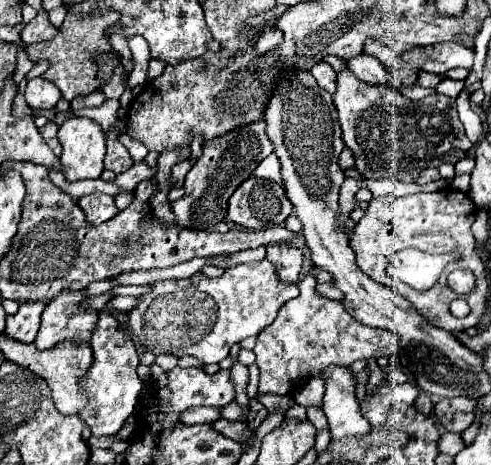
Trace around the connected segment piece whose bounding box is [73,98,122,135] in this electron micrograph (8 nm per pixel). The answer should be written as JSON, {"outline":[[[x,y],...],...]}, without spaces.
{"outline":[[[108,99],[97,108],[85,108],[73,111],[75,116],[82,116],[98,122],[104,135],[112,130],[121,130],[122,121],[117,118],[117,110],[120,107],[119,99]]]}

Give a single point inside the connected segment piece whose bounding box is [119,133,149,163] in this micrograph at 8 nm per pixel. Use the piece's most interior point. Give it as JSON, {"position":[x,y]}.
{"position":[137,150]}

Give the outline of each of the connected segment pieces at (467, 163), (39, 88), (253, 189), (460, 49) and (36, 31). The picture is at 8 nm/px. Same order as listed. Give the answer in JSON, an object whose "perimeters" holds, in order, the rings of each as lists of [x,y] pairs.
{"perimeters":[[[[471,152],[470,156],[466,156],[455,165],[455,176],[461,175],[463,173],[470,174],[474,166],[475,166],[475,155]]],[[[37,77],[27,83],[25,99],[31,109],[55,109],[57,101],[61,99],[61,93],[53,83]]],[[[249,177],[229,199],[227,219],[245,229],[267,229],[283,225],[293,205],[285,197],[285,189],[273,181]]],[[[437,43],[433,47],[411,49],[407,53],[401,53],[399,69],[395,69],[391,75],[403,85],[413,85],[417,71],[431,71],[443,75],[453,67],[471,69],[473,57],[475,57],[475,49],[465,47],[461,43]]],[[[41,9],[37,13],[37,17],[33,21],[29,21],[23,31],[21,31],[21,39],[25,45],[29,43],[39,43],[39,41],[49,41],[57,35],[57,27],[51,25],[49,17],[47,17],[47,11]]]]}

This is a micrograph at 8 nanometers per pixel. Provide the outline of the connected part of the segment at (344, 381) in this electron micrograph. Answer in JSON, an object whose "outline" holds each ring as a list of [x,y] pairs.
{"outline":[[[331,367],[325,371],[325,397],[323,413],[329,419],[331,441],[345,437],[369,435],[369,421],[361,417],[359,403],[355,399],[355,381],[349,367]]]}

